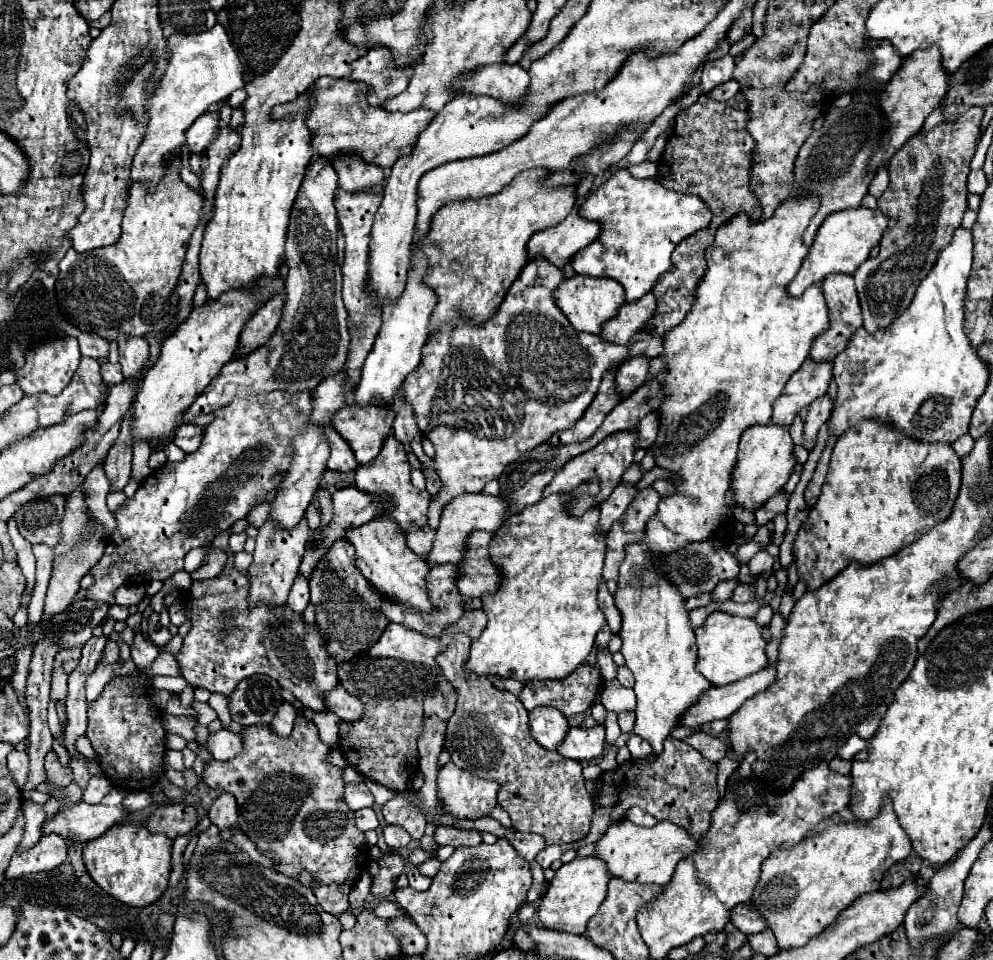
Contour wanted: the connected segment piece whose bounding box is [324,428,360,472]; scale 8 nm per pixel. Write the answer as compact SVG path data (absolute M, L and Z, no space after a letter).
M324 428L324 434L330 442L330 458L328 458L328 470L336 470L336 472L354 472L360 464L354 458L354 452L350 448L350 444L334 430L334 428Z

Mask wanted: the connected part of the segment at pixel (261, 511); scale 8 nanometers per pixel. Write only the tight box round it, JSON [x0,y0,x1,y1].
[247,502,270,528]

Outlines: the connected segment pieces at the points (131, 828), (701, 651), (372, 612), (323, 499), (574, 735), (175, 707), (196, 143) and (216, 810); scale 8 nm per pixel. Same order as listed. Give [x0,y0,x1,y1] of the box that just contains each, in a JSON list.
[[84,824,172,906],[696,612,768,686],[308,538,390,664],[318,488,332,524],[558,726,604,762],[165,699,197,718],[186,110,220,152],[208,792,238,830]]

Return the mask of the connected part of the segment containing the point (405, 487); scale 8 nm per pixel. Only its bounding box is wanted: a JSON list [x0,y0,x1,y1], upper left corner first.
[356,434,430,532]

